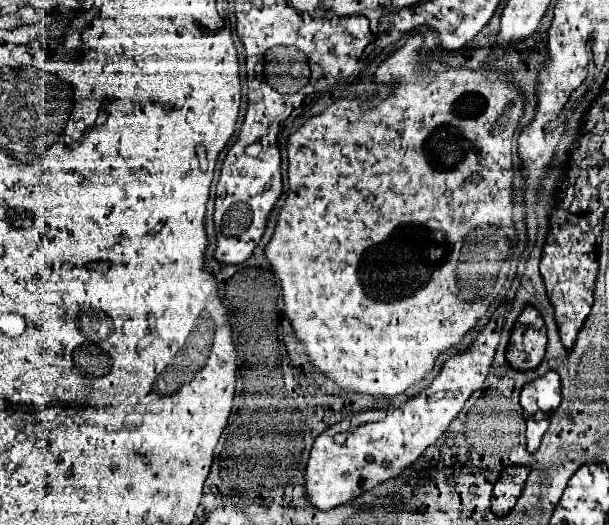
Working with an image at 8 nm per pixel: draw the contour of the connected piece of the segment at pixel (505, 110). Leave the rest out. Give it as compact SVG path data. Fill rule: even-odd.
M411 36L403 46L395 48L391 56L379 66L375 78L377 84L391 84L393 96L383 100L371 110L359 108L357 100L337 100L323 114L309 118L297 132L289 136L287 156L289 156L289 194L285 206L279 212L275 234L265 248L275 274L281 280L283 300L287 308L287 318L297 334L297 338L307 346L309 360L319 372L333 378L341 388L355 390L371 396L395 396L405 392L409 386L419 382L427 372L431 372L435 358L457 344L465 332L469 332L479 316L483 316L489 304L499 296L503 282L507 280L507 256L515 246L515 228L511 220L511 140L519 118L523 116L523 92L519 92L511 82L501 82L499 74L493 70L467 70L451 68L445 76L425 76L419 74L419 48L423 44L421 36ZM481 226L493 226L491 230L479 230Z

